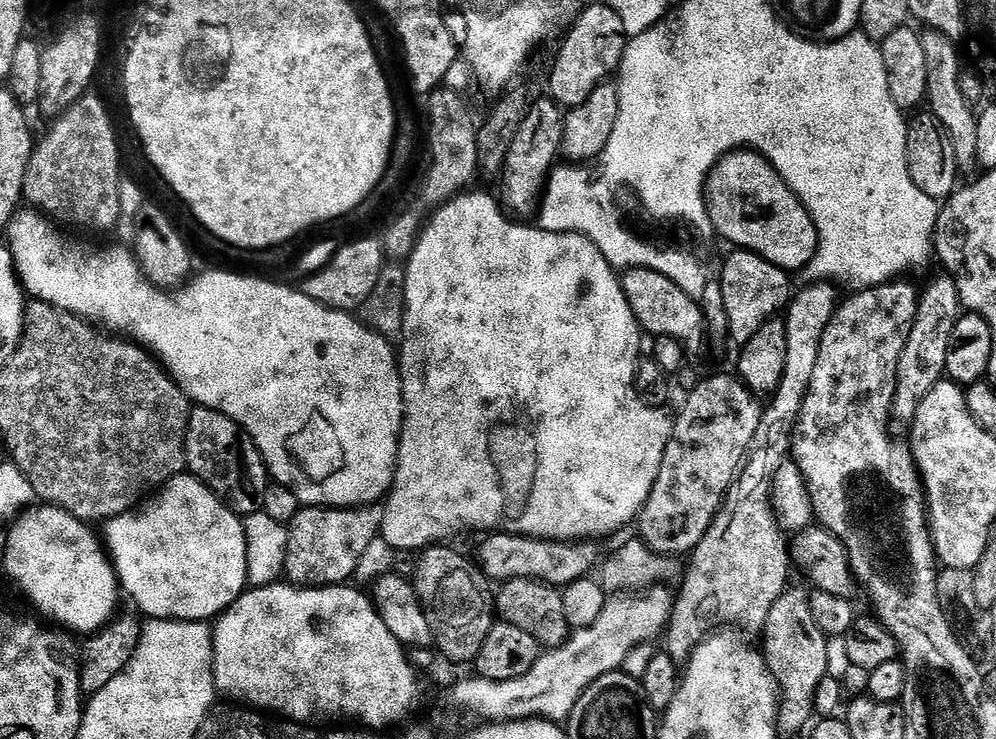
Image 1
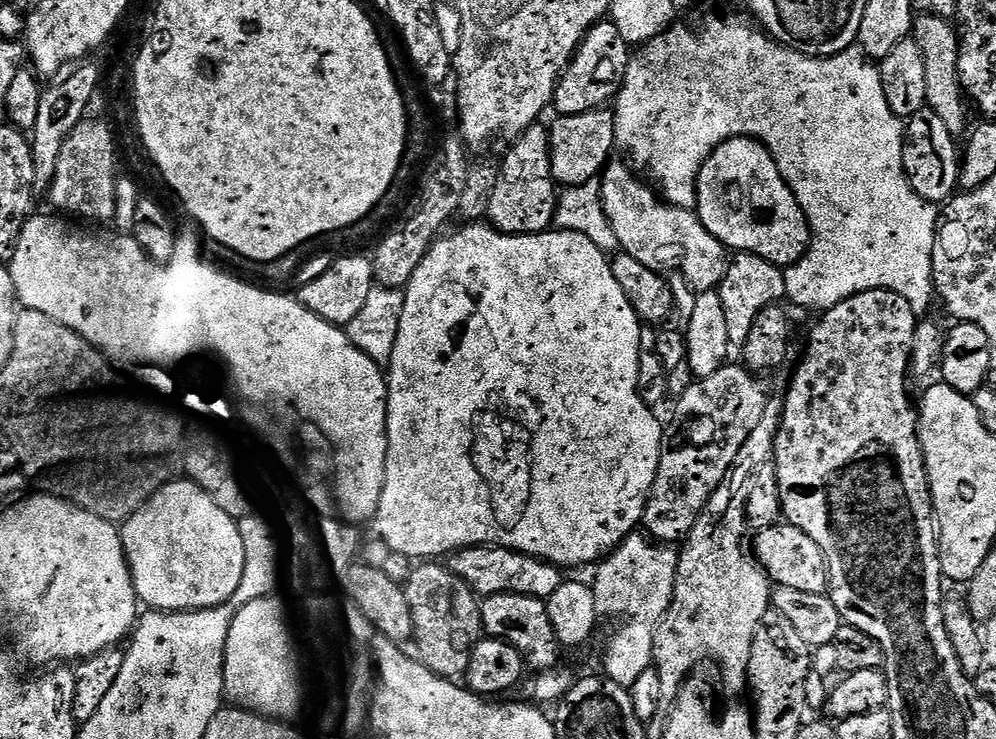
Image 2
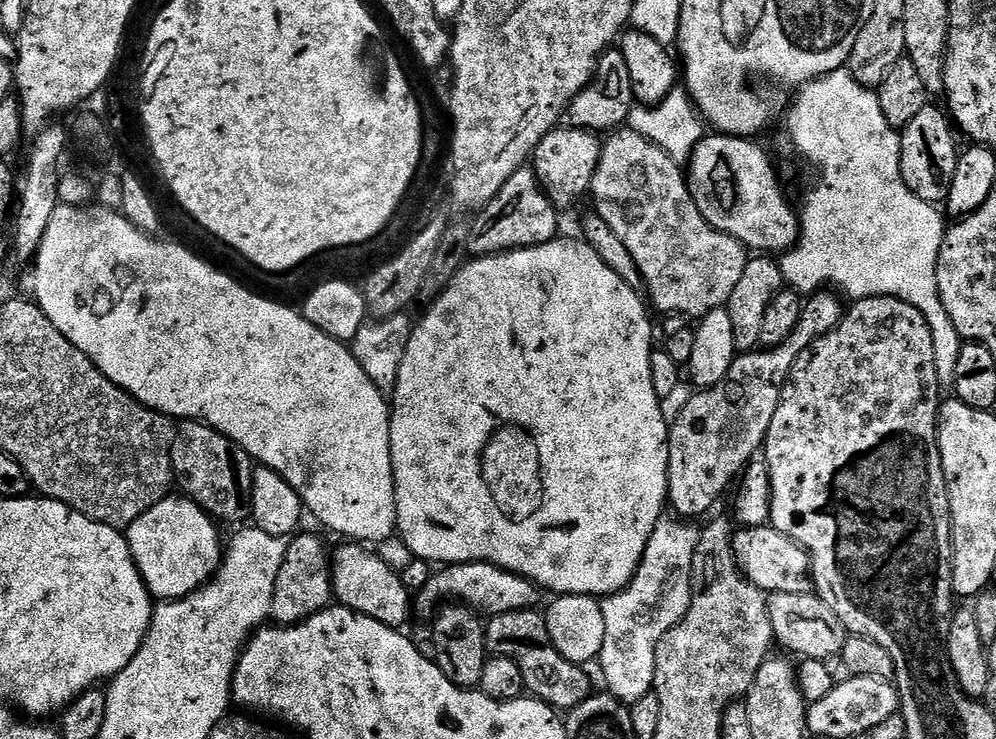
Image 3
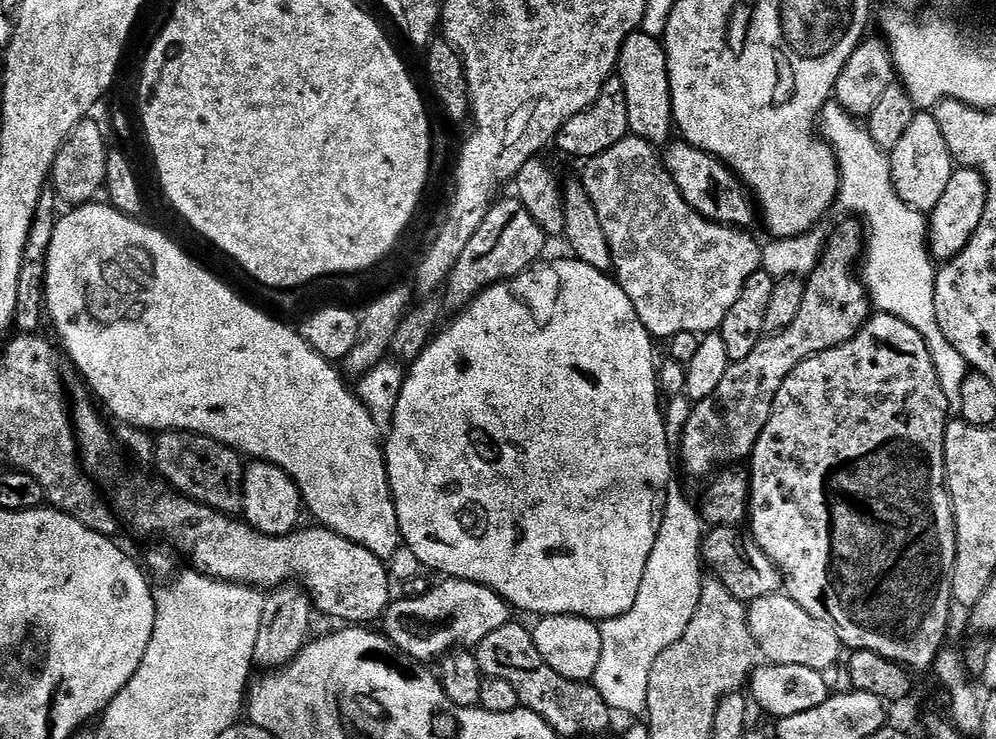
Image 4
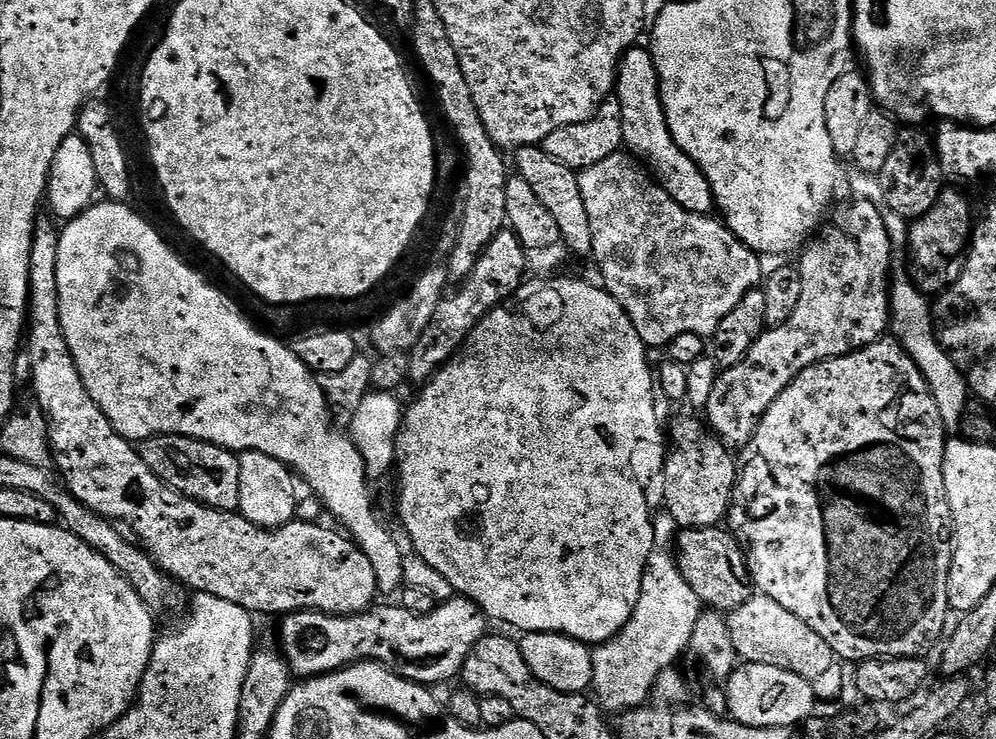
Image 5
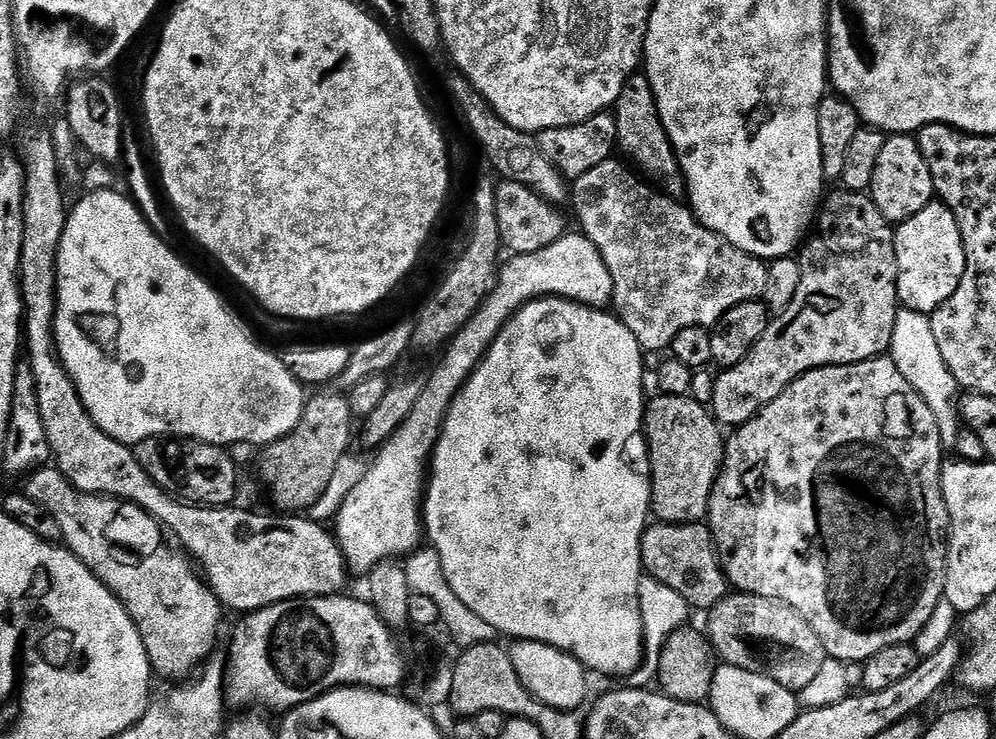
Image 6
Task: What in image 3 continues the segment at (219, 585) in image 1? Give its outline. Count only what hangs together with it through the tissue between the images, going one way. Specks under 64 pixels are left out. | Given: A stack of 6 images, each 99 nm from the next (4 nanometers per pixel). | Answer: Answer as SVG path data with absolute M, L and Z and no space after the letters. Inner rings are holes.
M170 494L165 500L146 510L146 514L142 514L126 529L132 561L136 563L136 569L140 571L140 577L144 579L149 593L157 601L181 600L191 592L198 591L216 575L222 563L222 544L220 548L220 532L216 527L217 521L193 500L183 494Z

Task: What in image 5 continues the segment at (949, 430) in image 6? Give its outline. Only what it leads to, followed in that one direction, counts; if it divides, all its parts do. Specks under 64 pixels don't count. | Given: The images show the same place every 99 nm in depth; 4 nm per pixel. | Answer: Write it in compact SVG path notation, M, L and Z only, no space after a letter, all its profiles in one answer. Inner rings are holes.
M900 280L891 285L892 314L890 328L895 339L904 345L905 352L911 356L918 370L926 378L930 390L934 394L934 402L938 402L938 410L942 414L945 429L952 430L966 420L968 396L970 397L970 384L959 364L952 359L947 348L940 343L934 327L934 312L930 307L930 300L923 296L925 293L919 287L915 288L908 280Z

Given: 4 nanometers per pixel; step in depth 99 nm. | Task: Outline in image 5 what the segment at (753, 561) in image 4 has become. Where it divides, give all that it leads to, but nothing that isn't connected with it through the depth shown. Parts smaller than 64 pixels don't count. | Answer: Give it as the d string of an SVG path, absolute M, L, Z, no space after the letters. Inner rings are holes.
M723 527L684 528L680 536L678 563L686 582L705 605L731 610L745 604L754 595L748 570L748 558L739 539Z

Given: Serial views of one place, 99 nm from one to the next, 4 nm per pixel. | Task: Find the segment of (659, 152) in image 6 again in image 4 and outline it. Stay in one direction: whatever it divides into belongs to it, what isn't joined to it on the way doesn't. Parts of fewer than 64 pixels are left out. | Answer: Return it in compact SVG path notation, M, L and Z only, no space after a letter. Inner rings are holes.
M643 30L630 33L620 51L618 80L619 76L619 87L626 102L629 133L648 140L651 144L663 146L668 140L668 135L674 132L670 74L663 43ZM676 138L668 149L663 149L662 159L682 198L698 215L716 224L727 224L741 230L751 229L754 200L746 191L740 177L731 168L715 156L698 150L693 144L687 144L682 138Z

